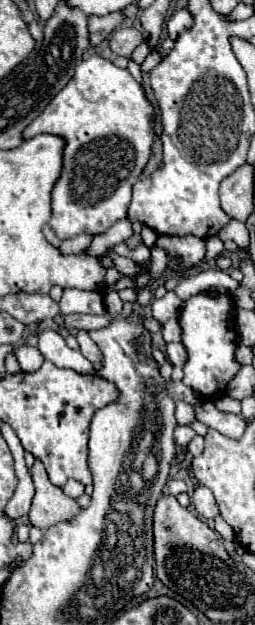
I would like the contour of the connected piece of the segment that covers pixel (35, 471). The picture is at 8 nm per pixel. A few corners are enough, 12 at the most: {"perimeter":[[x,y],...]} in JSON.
{"perimeter":[[38,458],[36,486],[28,514],[32,526],[46,530],[80,512],[76,500],[48,480]]}

